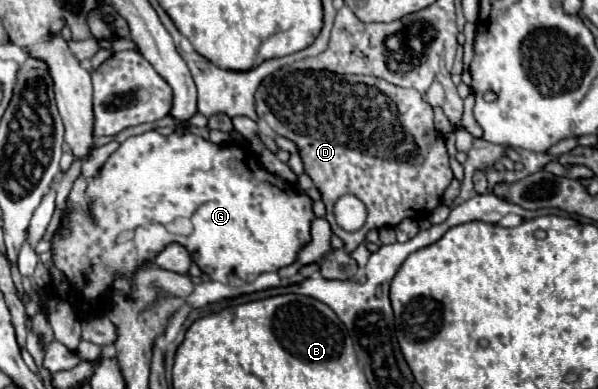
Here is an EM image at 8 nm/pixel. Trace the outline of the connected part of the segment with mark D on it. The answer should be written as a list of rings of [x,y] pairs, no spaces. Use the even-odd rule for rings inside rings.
[[[295,70],[265,78],[257,88],[255,106],[257,114],[265,118],[275,134],[297,142],[305,172],[323,194],[323,202],[327,206],[325,218],[329,220],[333,234],[345,242],[347,252],[355,250],[371,228],[397,226],[405,218],[427,218],[441,204],[441,196],[453,178],[445,142],[433,128],[433,108],[413,88],[397,88],[395,84],[375,76],[341,76],[325,70]],[[345,194],[357,196],[369,212],[363,228],[357,232],[345,232],[333,216],[335,202]]]

